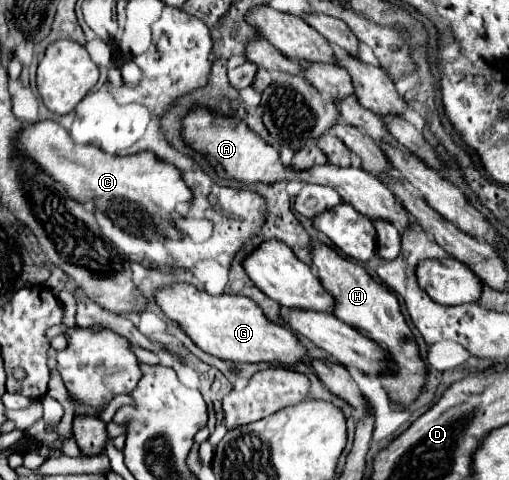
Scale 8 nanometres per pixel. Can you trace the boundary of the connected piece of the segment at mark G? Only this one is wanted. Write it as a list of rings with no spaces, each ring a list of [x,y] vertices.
[[[175,282],[155,292],[155,302],[163,314],[177,322],[181,330],[203,352],[229,362],[269,362],[281,366],[293,366],[305,358],[305,348],[295,338],[293,330],[281,324],[273,324],[265,318],[261,308],[245,296],[235,294],[207,294],[187,282]]]

